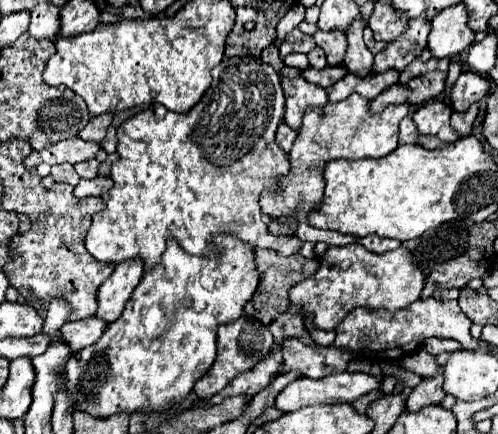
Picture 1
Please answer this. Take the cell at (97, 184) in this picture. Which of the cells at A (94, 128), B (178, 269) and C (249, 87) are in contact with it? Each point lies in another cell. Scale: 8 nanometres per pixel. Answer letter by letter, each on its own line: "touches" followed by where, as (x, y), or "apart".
A: apart
B: apart
C: touches (111, 186)

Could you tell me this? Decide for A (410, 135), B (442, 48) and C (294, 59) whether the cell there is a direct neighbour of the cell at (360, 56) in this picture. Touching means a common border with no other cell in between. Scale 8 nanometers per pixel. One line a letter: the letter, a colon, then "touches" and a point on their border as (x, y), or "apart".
A: apart
B: apart
C: apart

